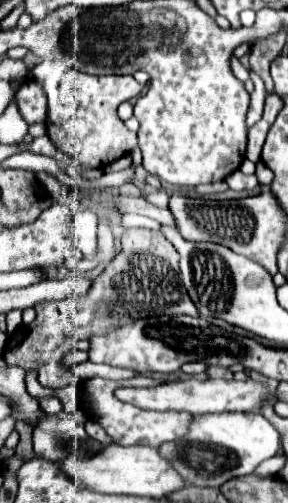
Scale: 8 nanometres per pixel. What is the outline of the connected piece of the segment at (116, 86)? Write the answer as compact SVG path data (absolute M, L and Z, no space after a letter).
M70 70L60 84L58 104L48 112L46 130L52 144L70 154L86 170L100 170L106 164L118 160L124 154L130 154L138 144L136 134L130 132L124 122L118 118L116 108L120 102L140 96L142 84L132 76L92 76L78 70Z

